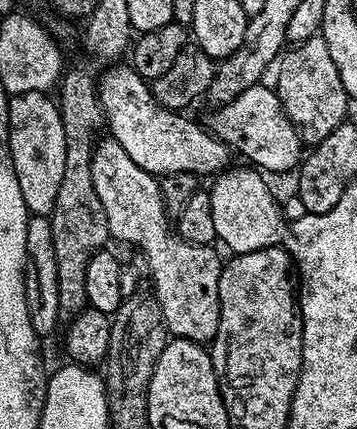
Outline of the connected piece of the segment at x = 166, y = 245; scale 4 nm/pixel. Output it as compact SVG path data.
M105 136L101 142L99 139L92 147L91 158L94 188L106 212L108 233L113 239L140 241L144 245L148 253L147 269L156 273L154 293L160 301L169 335L189 338L197 344L211 343L220 323L218 280L222 258L215 254L212 246L195 246L172 235L164 226L152 226L152 198L154 202L157 175L148 174L138 164L134 164L118 140L111 136Z

